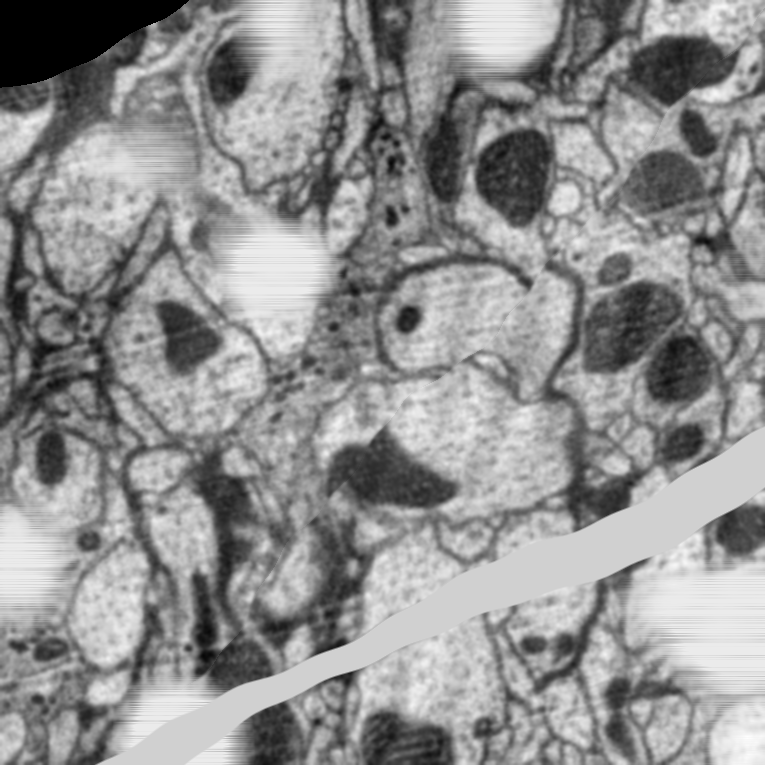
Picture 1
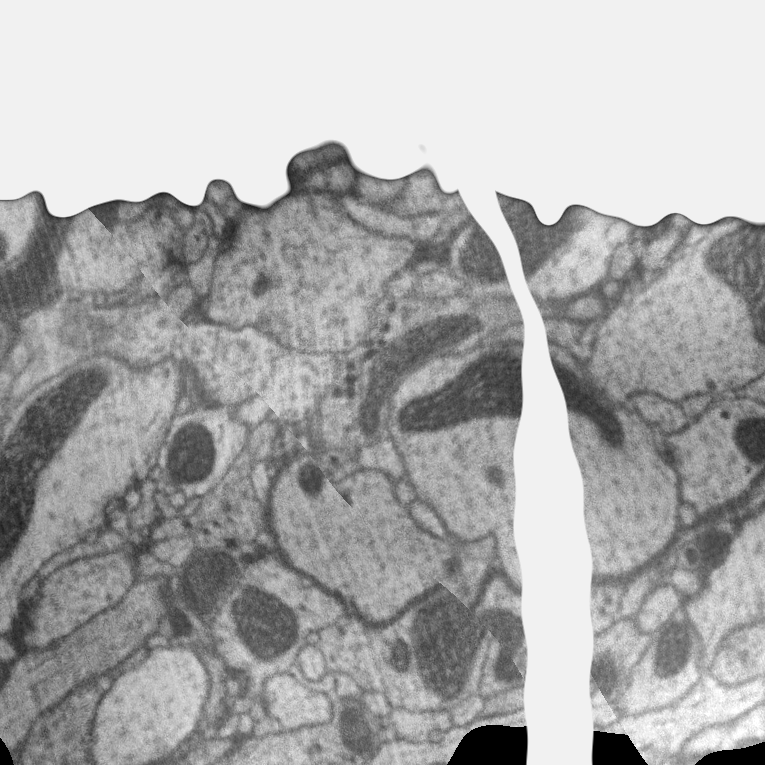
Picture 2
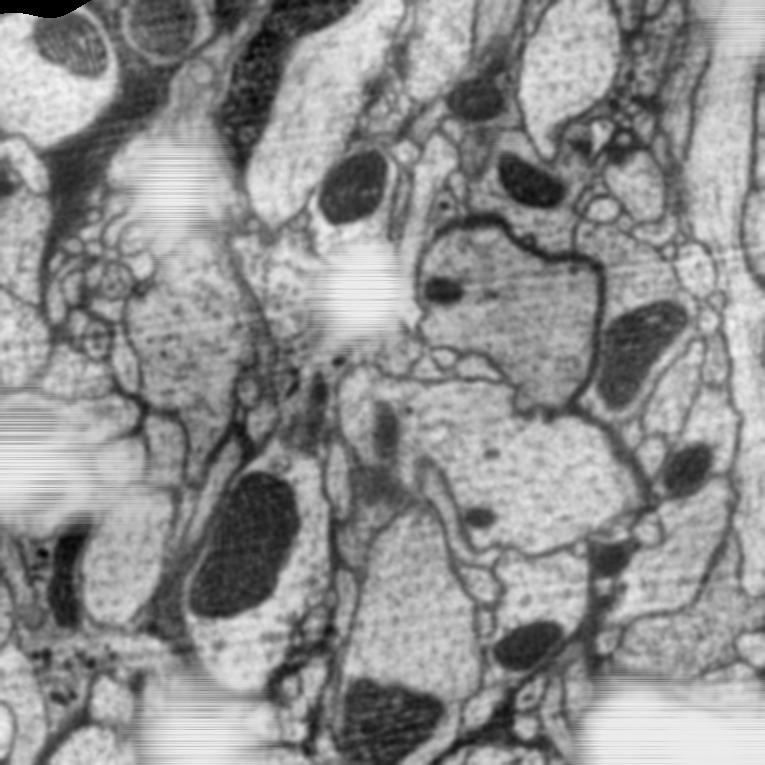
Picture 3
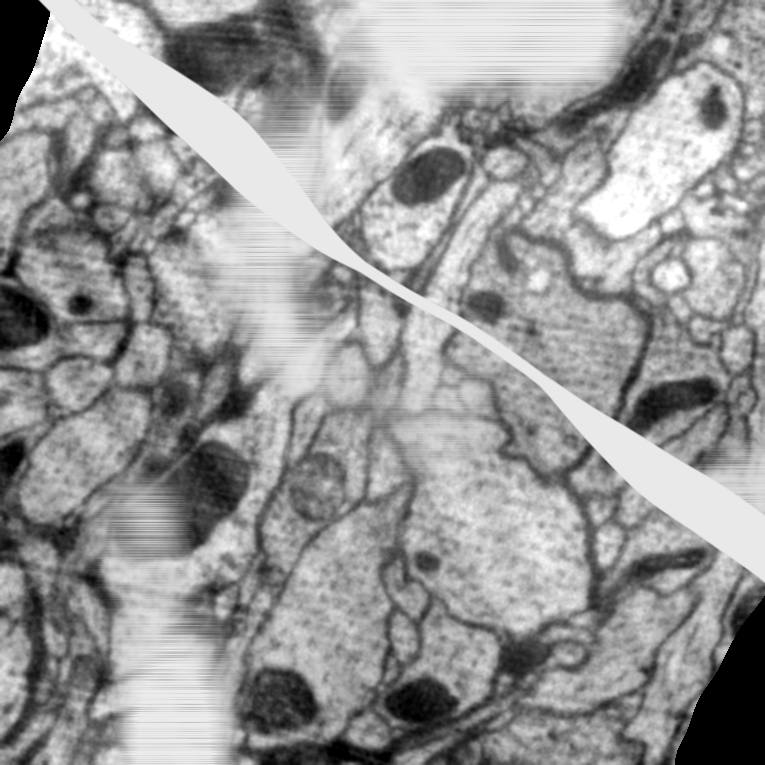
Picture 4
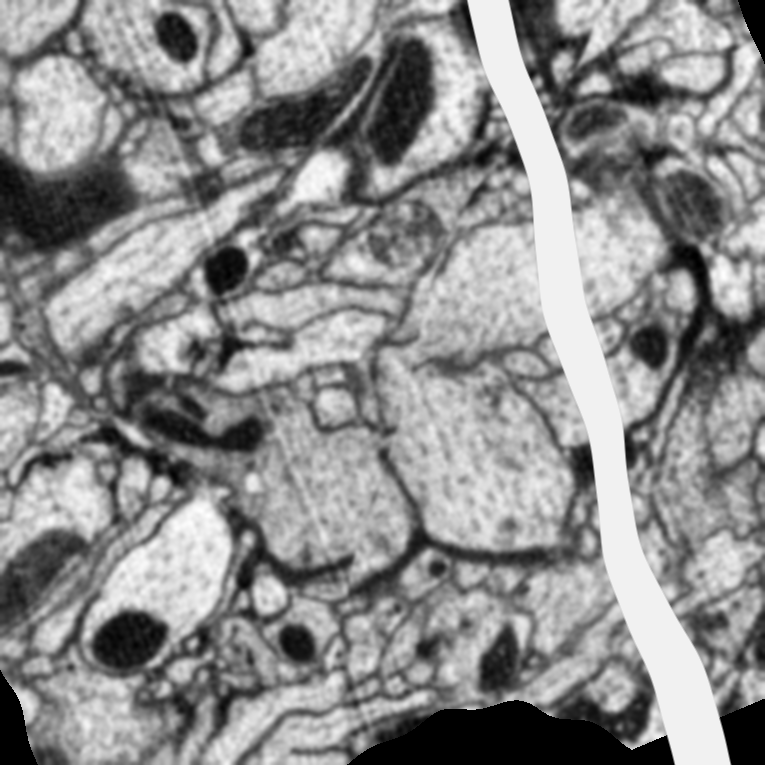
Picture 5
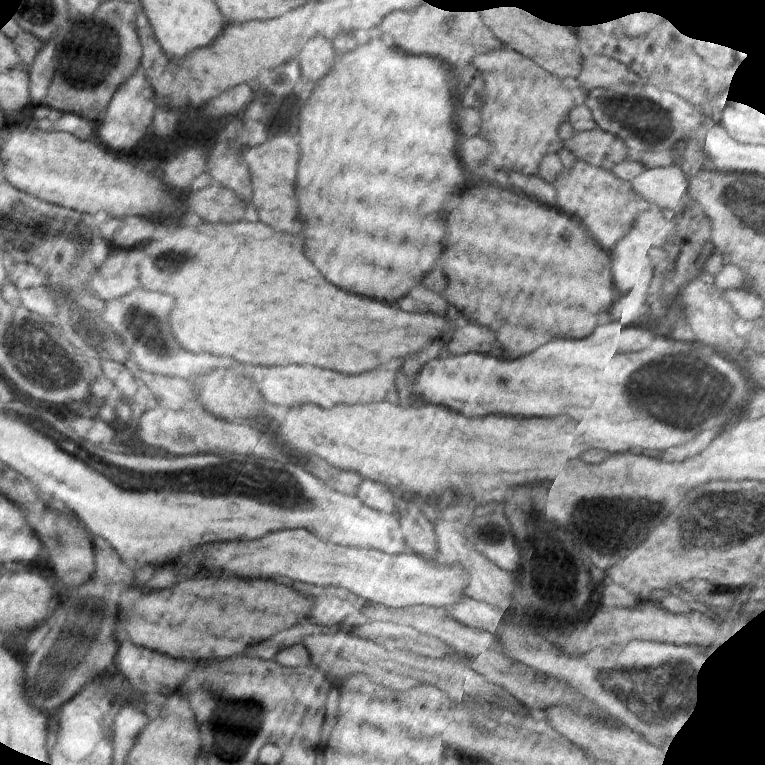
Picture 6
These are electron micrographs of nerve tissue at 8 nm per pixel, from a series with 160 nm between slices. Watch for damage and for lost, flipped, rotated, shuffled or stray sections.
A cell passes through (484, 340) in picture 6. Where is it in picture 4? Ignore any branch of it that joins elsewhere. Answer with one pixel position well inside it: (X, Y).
(477, 394)

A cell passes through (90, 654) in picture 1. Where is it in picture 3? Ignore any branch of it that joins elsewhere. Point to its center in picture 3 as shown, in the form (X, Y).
(122, 568)

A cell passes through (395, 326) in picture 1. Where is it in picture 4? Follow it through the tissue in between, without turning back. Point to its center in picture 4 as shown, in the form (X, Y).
(552, 370)

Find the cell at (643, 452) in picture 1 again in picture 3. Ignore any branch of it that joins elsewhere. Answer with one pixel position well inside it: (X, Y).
(653, 453)

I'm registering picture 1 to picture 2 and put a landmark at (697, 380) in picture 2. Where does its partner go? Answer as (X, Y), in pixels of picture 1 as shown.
(487, 631)

